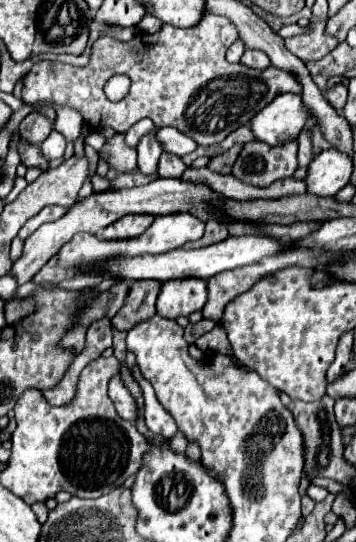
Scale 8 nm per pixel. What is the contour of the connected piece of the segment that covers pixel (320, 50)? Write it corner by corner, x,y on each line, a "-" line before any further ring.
312,16
310,18
310,32
286,38
284,40
286,48
294,56
298,56
302,62
314,62
314,60
324,58
328,52
332,52
338,46
336,36
324,32
326,30
326,22
328,22
328,18
320,20
320,18

